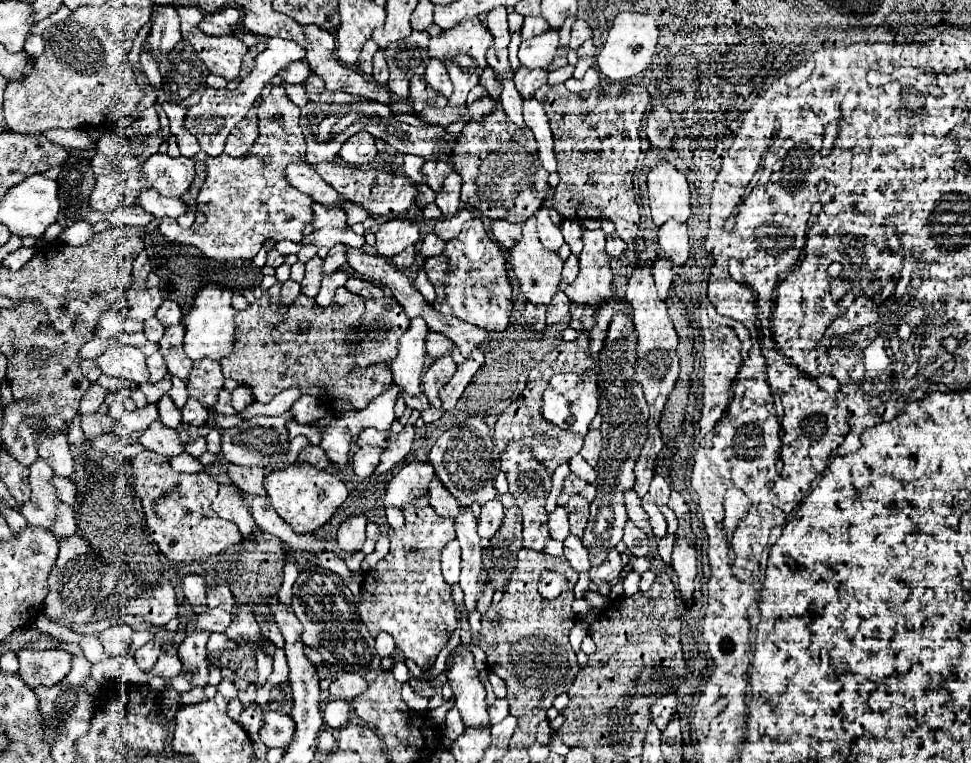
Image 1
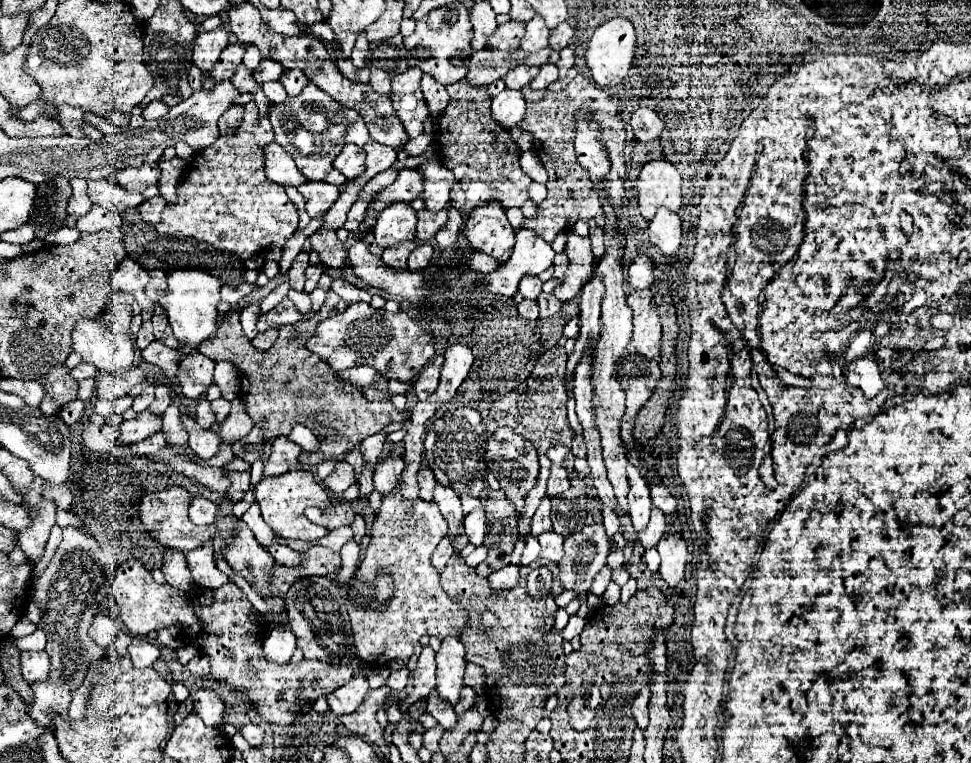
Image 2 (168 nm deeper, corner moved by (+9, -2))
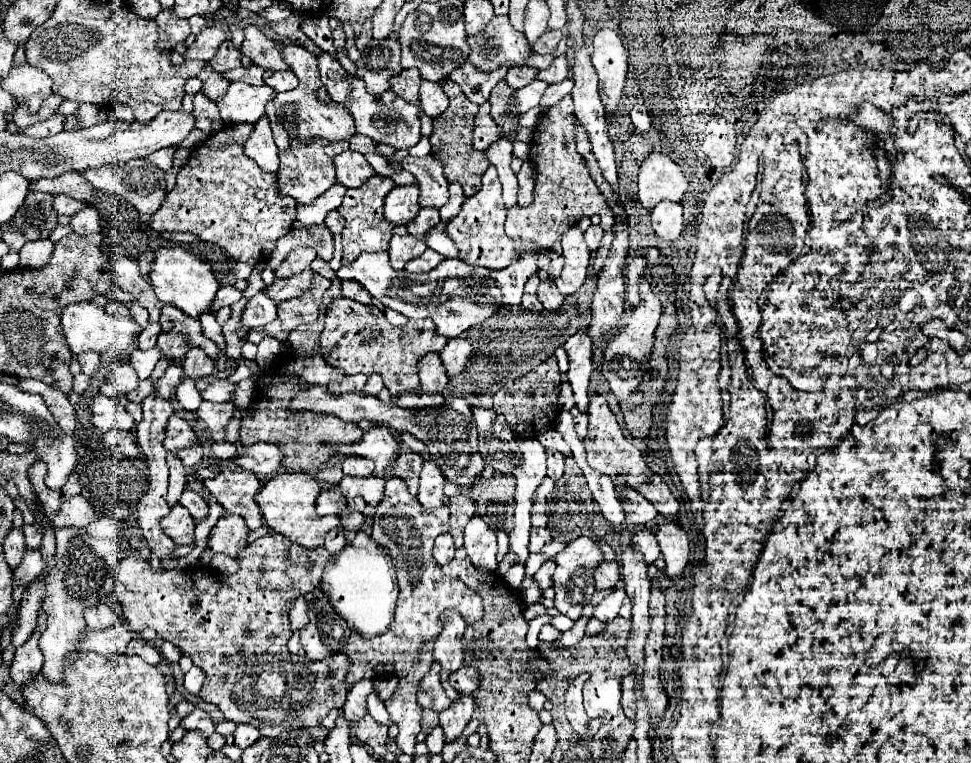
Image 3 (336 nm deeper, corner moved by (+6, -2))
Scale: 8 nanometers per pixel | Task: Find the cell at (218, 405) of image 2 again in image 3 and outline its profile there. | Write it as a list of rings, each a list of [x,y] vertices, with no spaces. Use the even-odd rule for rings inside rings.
[[[202,401],[200,407],[194,411],[194,415],[208,425],[212,439],[216,443],[220,443],[220,441],[224,441],[224,429],[234,415],[234,403],[220,403],[218,405],[218,403]]]

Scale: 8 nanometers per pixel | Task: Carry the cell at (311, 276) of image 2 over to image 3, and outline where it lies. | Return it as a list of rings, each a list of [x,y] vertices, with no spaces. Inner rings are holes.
[[[304,269],[304,273],[298,273],[298,277],[288,277],[288,279],[274,279],[272,285],[266,285],[264,291],[274,303],[288,301],[292,297],[300,297],[310,287],[312,281],[312,269]]]

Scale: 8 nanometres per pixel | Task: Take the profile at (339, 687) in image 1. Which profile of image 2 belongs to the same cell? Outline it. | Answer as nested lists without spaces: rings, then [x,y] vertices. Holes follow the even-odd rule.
[[[359,675],[351,677],[349,683],[345,683],[341,689],[335,689],[327,697],[327,703],[329,703],[331,711],[337,715],[353,713],[361,705],[367,689],[369,689],[369,683],[365,677],[359,677]]]

